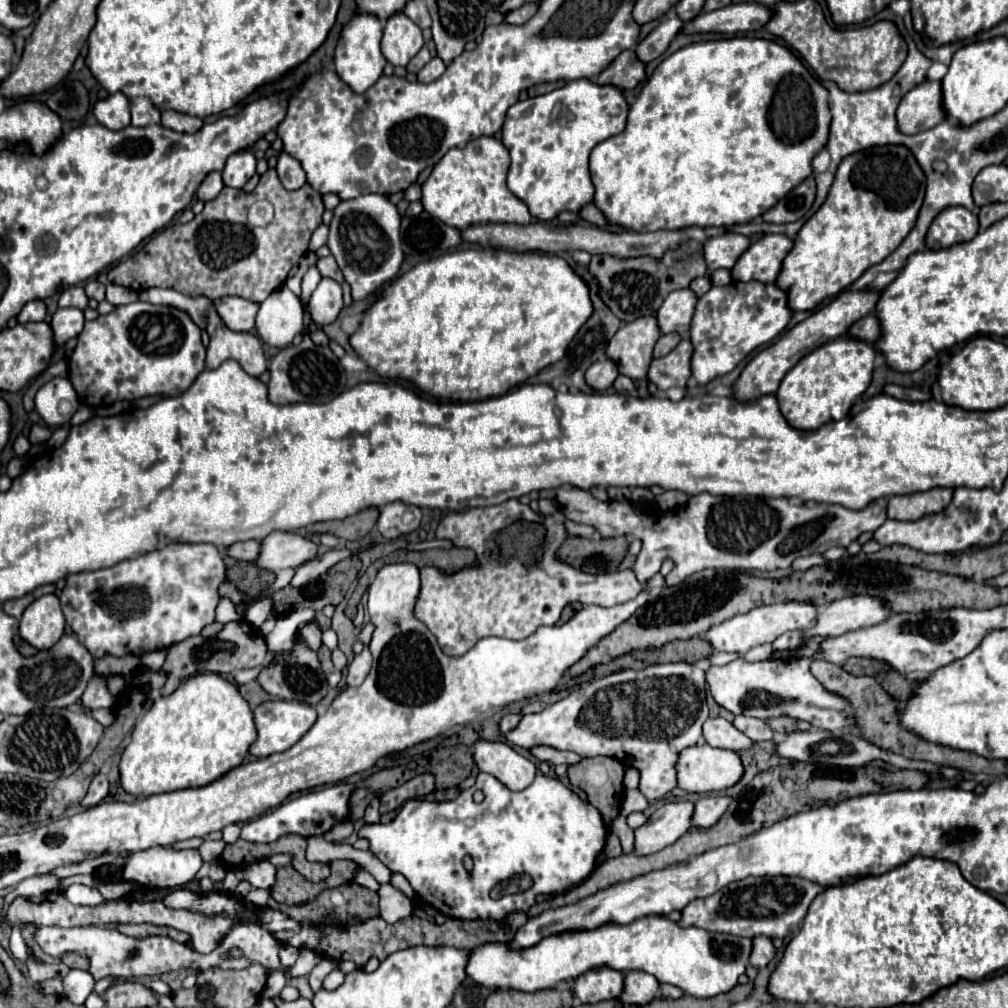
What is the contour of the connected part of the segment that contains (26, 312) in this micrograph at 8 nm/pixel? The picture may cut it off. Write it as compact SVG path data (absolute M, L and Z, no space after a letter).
M33 300L33 302L27 302L25 308L21 310L21 314L17 316L17 320L21 324L25 322L43 322L47 316L47 306L43 300Z

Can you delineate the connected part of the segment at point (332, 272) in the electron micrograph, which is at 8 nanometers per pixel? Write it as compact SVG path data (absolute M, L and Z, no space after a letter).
M333 256L319 258L319 260L317 260L317 268L319 268L321 276L333 278L333 280L337 280L339 284L343 284L343 282L345 282L345 280L343 280L343 274L341 274L341 270L339 270L339 266L337 266L337 262L335 262L335 258L333 258Z

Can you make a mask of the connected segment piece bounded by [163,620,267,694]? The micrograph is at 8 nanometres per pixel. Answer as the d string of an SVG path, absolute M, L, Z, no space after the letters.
M229 622L225 628L213 636L213 638L203 638L201 634L191 636L175 646L169 648L169 656L165 662L165 670L169 672L169 680L163 686L163 694L171 694L177 686L179 680L185 680L187 676L193 676L195 672L217 672L217 674L229 674L239 668L253 668L259 664L267 662L267 644L259 628L251 626L249 622Z

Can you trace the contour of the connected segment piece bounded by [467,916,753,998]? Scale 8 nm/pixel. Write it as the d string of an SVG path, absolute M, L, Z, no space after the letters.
M645 916L627 926L605 924L597 930L565 932L543 938L529 950L511 950L507 944L489 944L471 950L467 974L487 988L513 988L521 992L537 992L555 988L561 982L573 982L577 976L593 968L643 970L659 982L675 984L695 998L713 998L737 986L741 974L749 966L753 938L733 934L709 934L701 928L679 928L665 916Z

